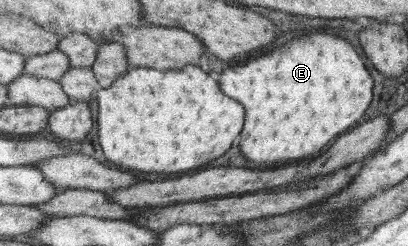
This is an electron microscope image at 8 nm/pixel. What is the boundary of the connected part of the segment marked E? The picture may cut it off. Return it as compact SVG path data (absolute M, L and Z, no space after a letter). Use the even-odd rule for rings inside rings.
M309 34L293 38L289 44L279 46L259 57L243 60L241 66L225 69L218 76L223 92L241 100L249 116L245 130L240 134L240 150L245 158L277 167L285 162L311 160L315 154L324 152L343 133L358 125L373 102L373 75L365 60L351 46L349 40L331 34Z

